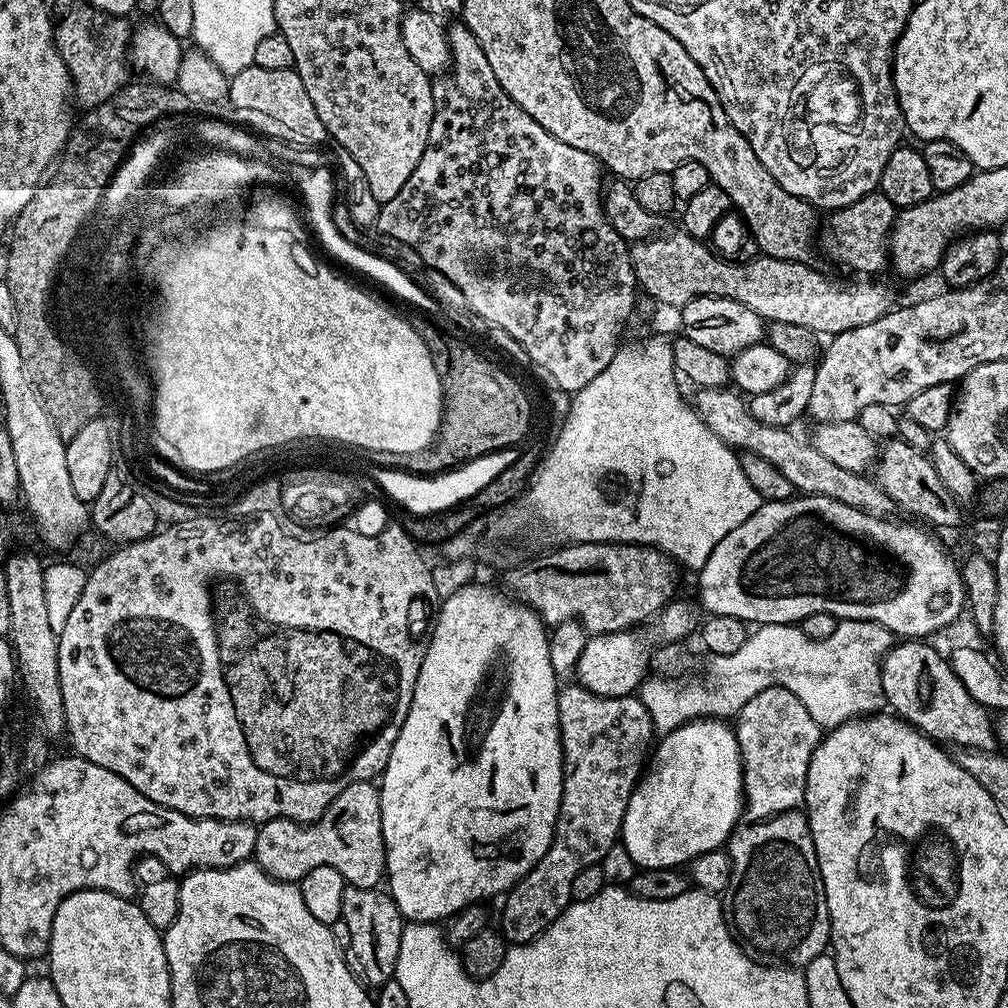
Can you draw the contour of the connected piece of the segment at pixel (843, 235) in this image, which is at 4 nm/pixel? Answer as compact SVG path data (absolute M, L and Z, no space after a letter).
M879 190L869 192L868 195L858 198L845 208L835 209L828 220L828 225L823 225L822 236L824 232L824 248L840 264L845 264L848 268L853 268L856 272L880 272L890 260L890 233L892 225L898 215L898 210Z

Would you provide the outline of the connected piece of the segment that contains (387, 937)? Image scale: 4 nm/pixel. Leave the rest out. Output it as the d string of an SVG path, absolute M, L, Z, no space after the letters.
M347 885L342 896L342 919L350 929L350 956L359 975L369 985L379 986L396 975L398 950L402 946L402 934L406 921L400 915L398 906L392 901L391 893L379 887L366 888Z

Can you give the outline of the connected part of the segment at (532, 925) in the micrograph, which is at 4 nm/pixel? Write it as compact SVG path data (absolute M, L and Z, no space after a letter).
M572 682L569 688L561 687L557 691L556 701L560 711L560 741L564 751L560 813L556 819L556 833L550 842L550 850L546 850L544 857L503 897L504 909L500 912L498 931L509 945L525 944L541 936L562 915L565 908L573 903L574 877L581 870L586 870L586 866L604 862L608 851L617 847L630 794L645 771L650 745L653 743L652 719L639 695L599 696L583 688L579 682Z

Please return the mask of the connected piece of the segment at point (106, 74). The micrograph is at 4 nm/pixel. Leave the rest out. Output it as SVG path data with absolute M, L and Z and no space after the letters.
M84 2L77 8L72 8L64 17L59 17L58 23L55 25L56 48L59 50L63 62L69 70L72 79L72 87L74 96L84 103L85 109L96 108L102 102L106 102L113 95L123 89L129 83L128 70L129 65L126 62L126 49L130 44L130 27L129 21L122 16L111 16L102 10L92 7L91 3Z

